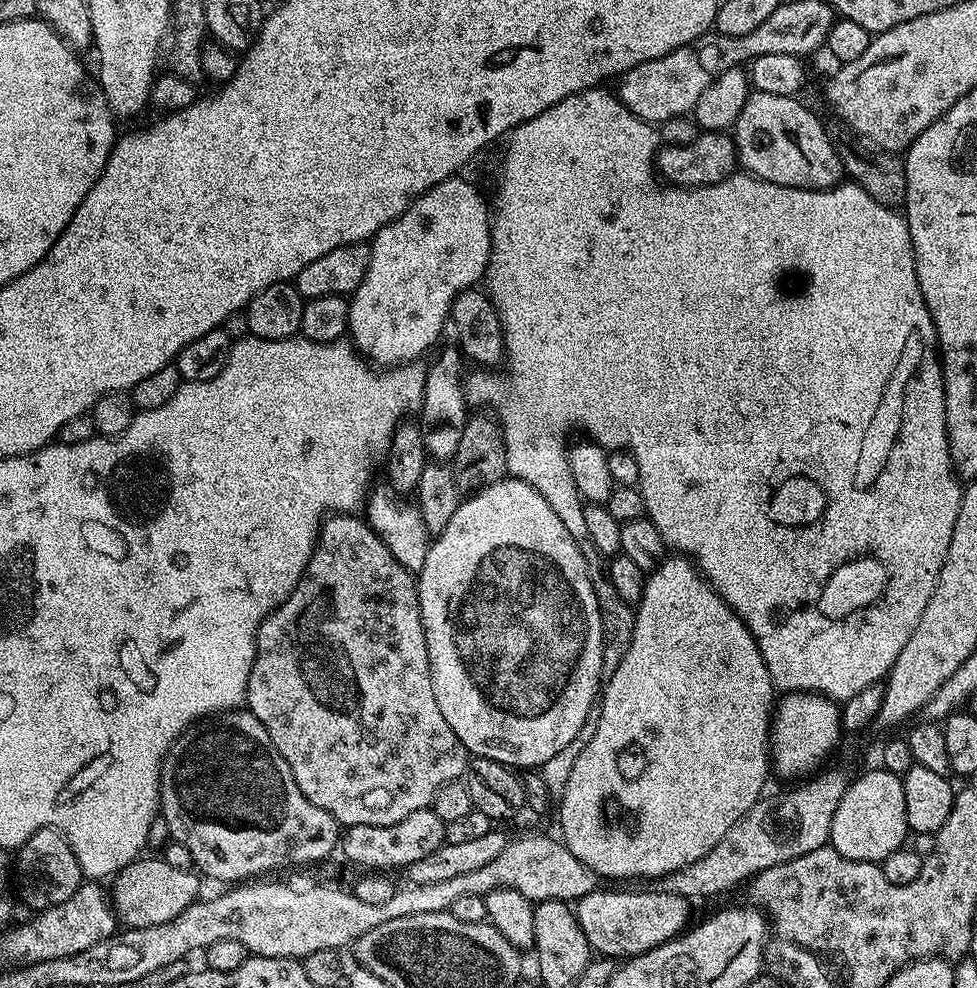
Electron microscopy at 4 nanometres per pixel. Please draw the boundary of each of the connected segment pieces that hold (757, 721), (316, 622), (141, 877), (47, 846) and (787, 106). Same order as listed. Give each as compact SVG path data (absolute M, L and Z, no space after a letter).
M669 555L653 572L647 573L642 598L634 609L636 621L633 642L619 663L618 670L614 670L614 676L603 685L602 695L598 700L601 708L598 730L574 762L569 781L558 796L561 832L559 835L570 854L574 854L578 862L590 866L590 870L594 870L596 875L605 881L652 882L661 876L682 870L682 866L690 866L690 862L698 862L702 854L710 854L710 850L714 850L714 846L722 842L726 830L730 830L730 826L741 820L765 795L764 783L768 780L768 772L770 776L772 717L778 692L770 678L770 670L742 617L712 589L712 585L701 576L700 569L683 555Z
M332 514L320 525L320 534L316 537L316 548L312 551L310 562L294 590L260 623L256 635L256 657L248 679L246 708L266 726L270 742L278 746L278 754L286 758L298 790L314 806L326 810L336 819L337 824L353 828L354 826L394 826L402 818L410 818L418 810L429 807L438 790L451 780L460 780L470 763L470 753L462 746L458 734L450 730L450 722L442 718L438 710L438 698L434 698L434 686L430 674L430 662L426 650L426 634L420 613L420 590L418 580L413 573L407 572L390 554L380 535L368 525L367 519L356 514Z
M137 858L127 864L122 871L116 873L111 881L112 888L110 884L110 899L116 910L116 919L124 928L162 926L162 922L178 918L178 914L182 914L186 906L196 903L201 895L201 877L192 868L177 870L163 858L144 859Z
M40 828L15 853L14 880L22 904L24 899L25 906L31 910L43 910L74 895L81 886L82 873L78 858L74 858L74 850L70 850L63 835L54 828Z
M753 91L746 106L742 106L742 114L738 114L734 129L739 167L749 176L756 176L766 182L774 182L778 186L817 190L835 188L846 176L840 155L836 153L836 144L828 137L823 122L802 101L803 99L795 96Z

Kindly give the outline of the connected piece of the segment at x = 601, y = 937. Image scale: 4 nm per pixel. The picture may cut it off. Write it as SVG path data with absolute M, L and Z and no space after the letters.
M597 890L575 901L574 911L593 953L631 958L654 950L685 931L690 901L669 892L604 892Z

